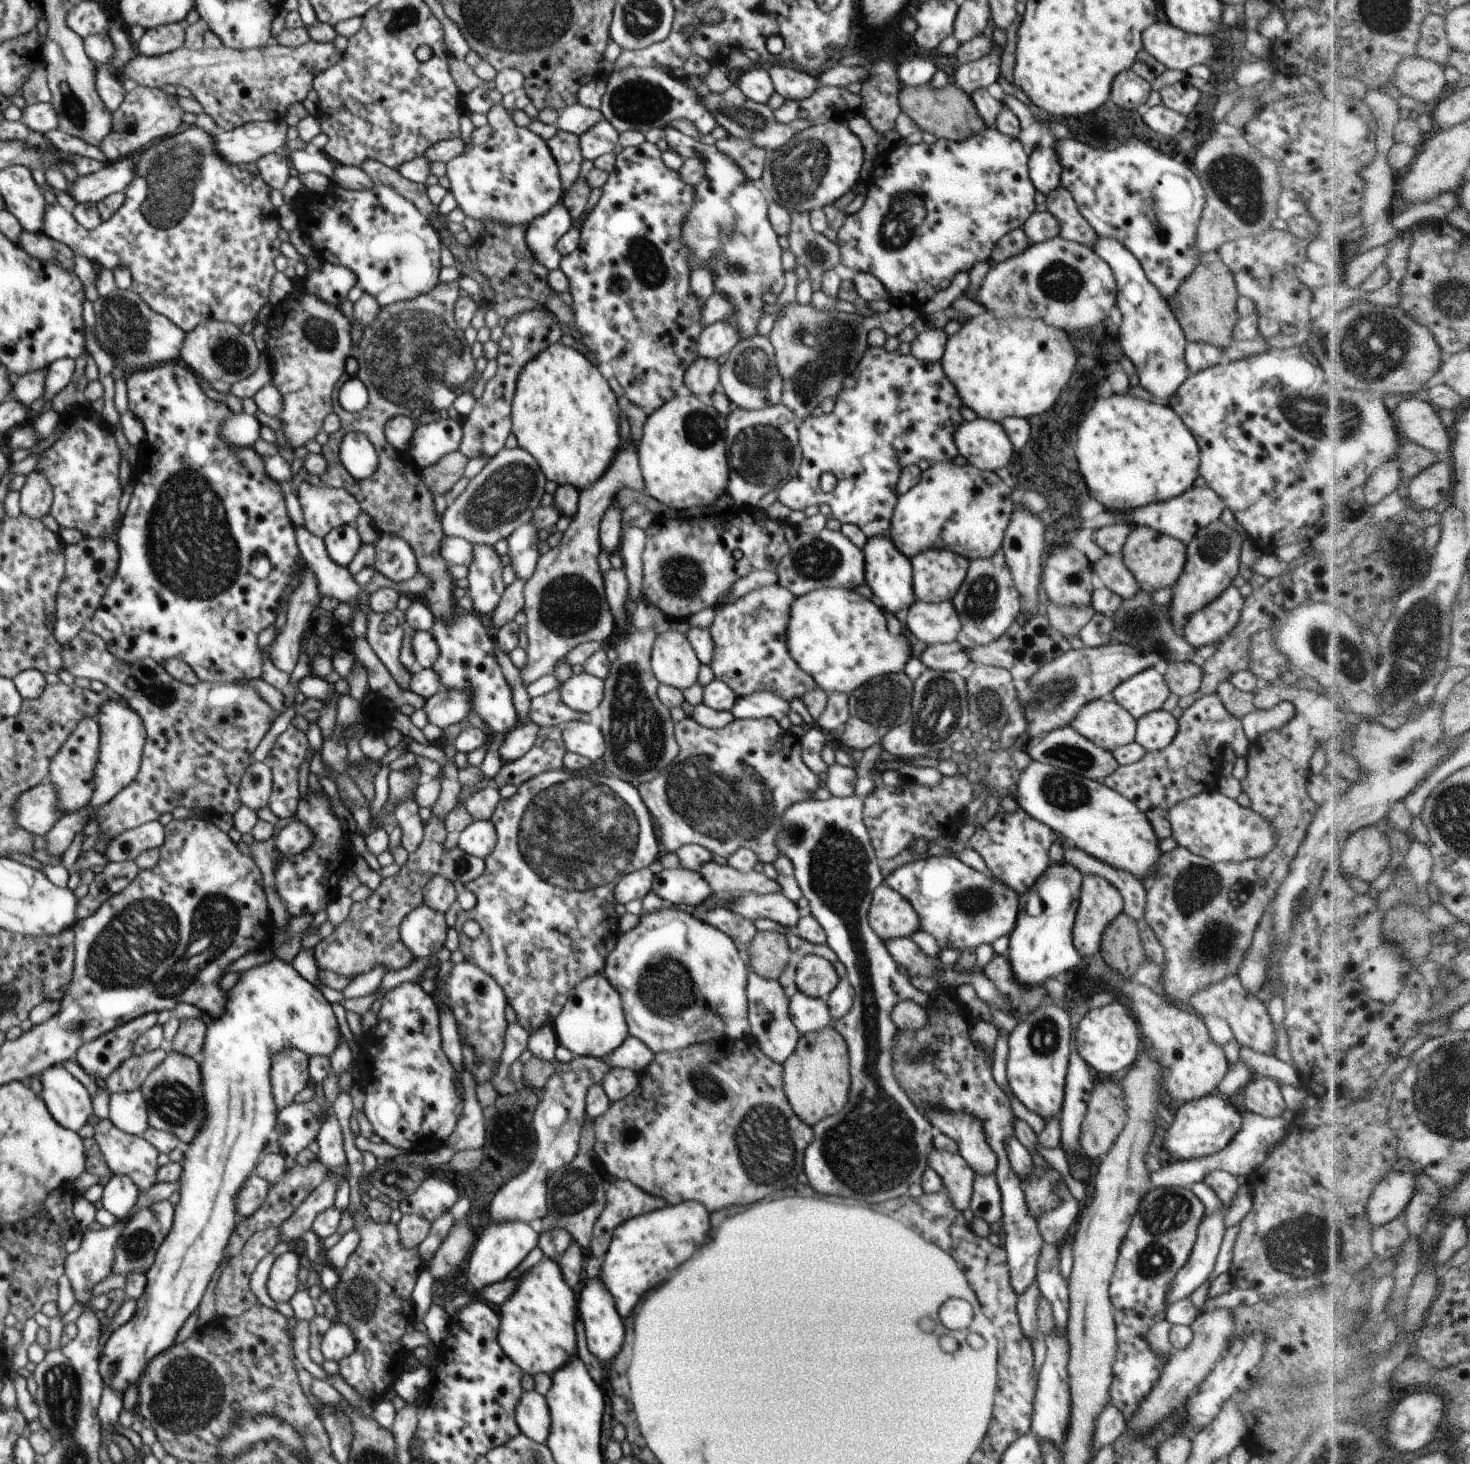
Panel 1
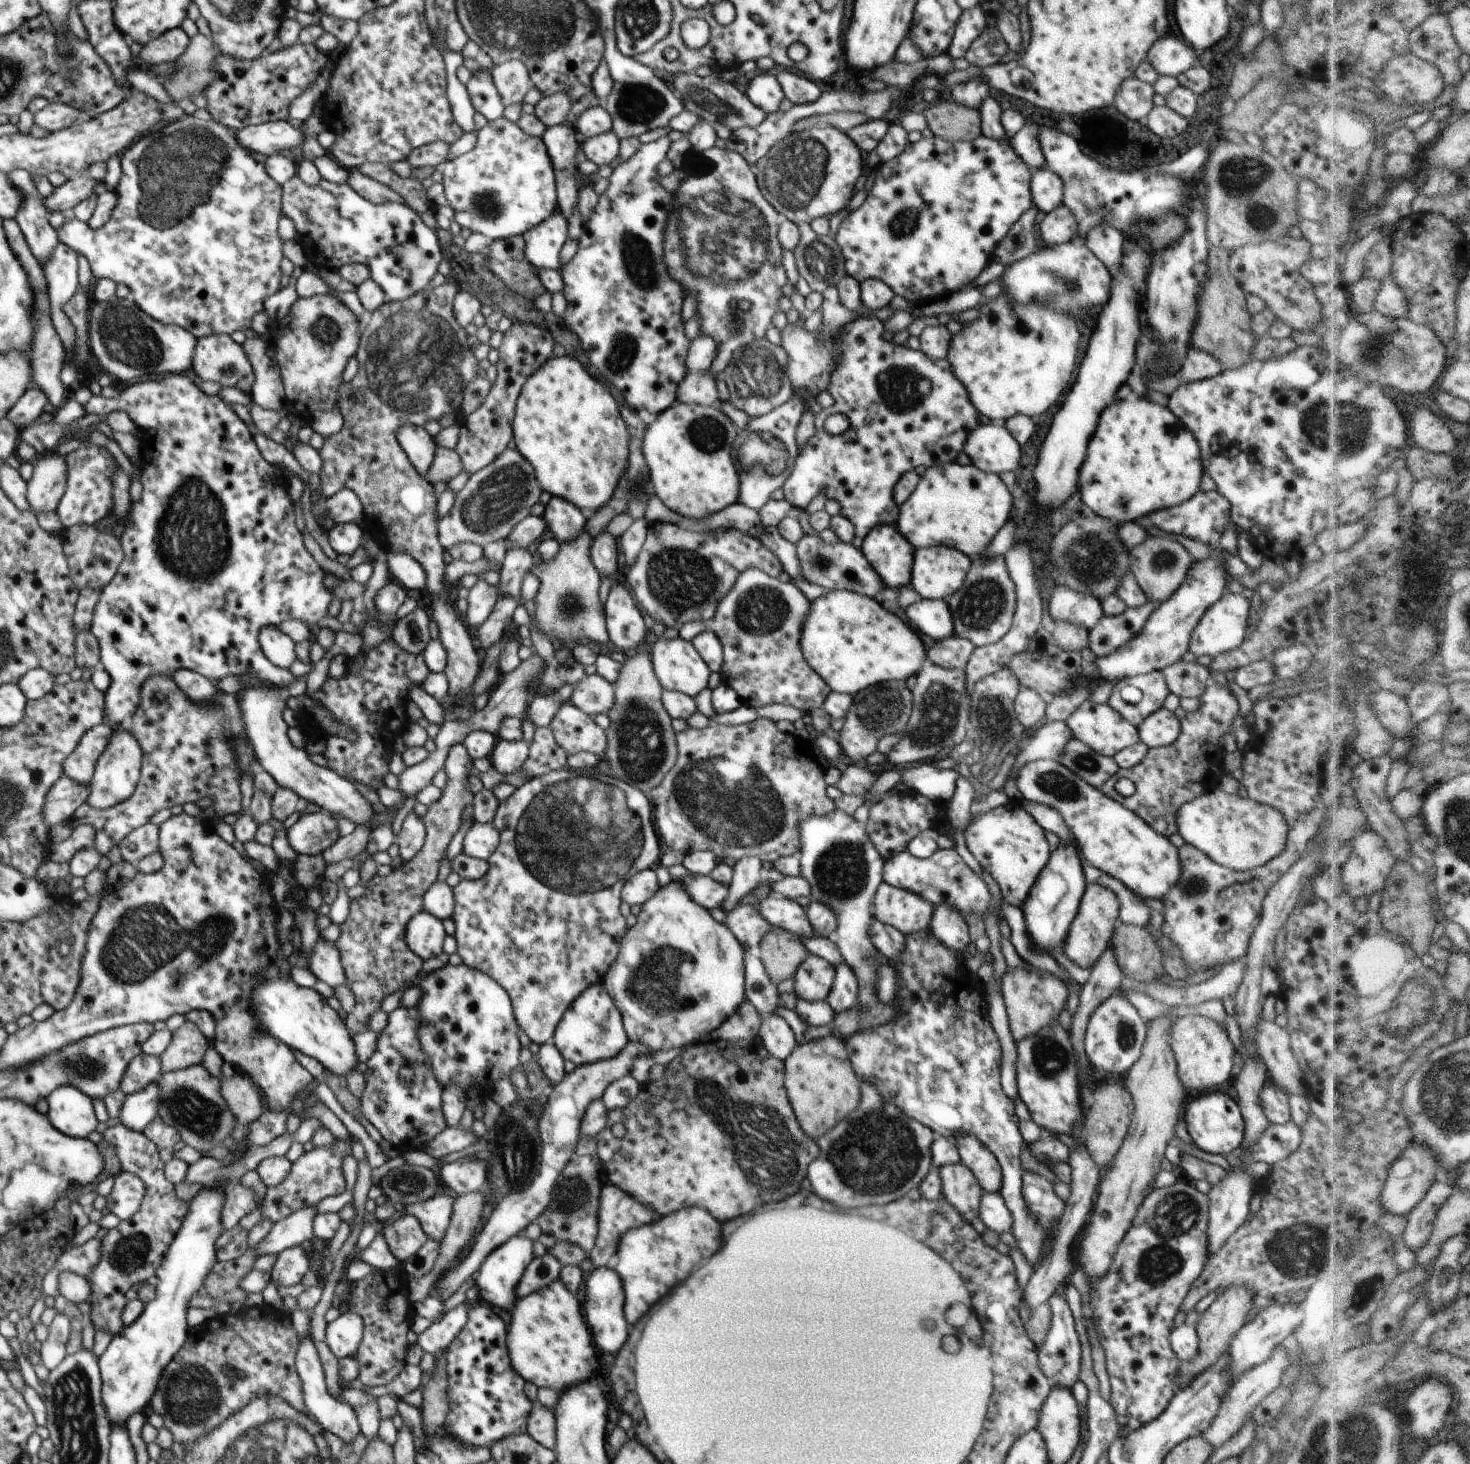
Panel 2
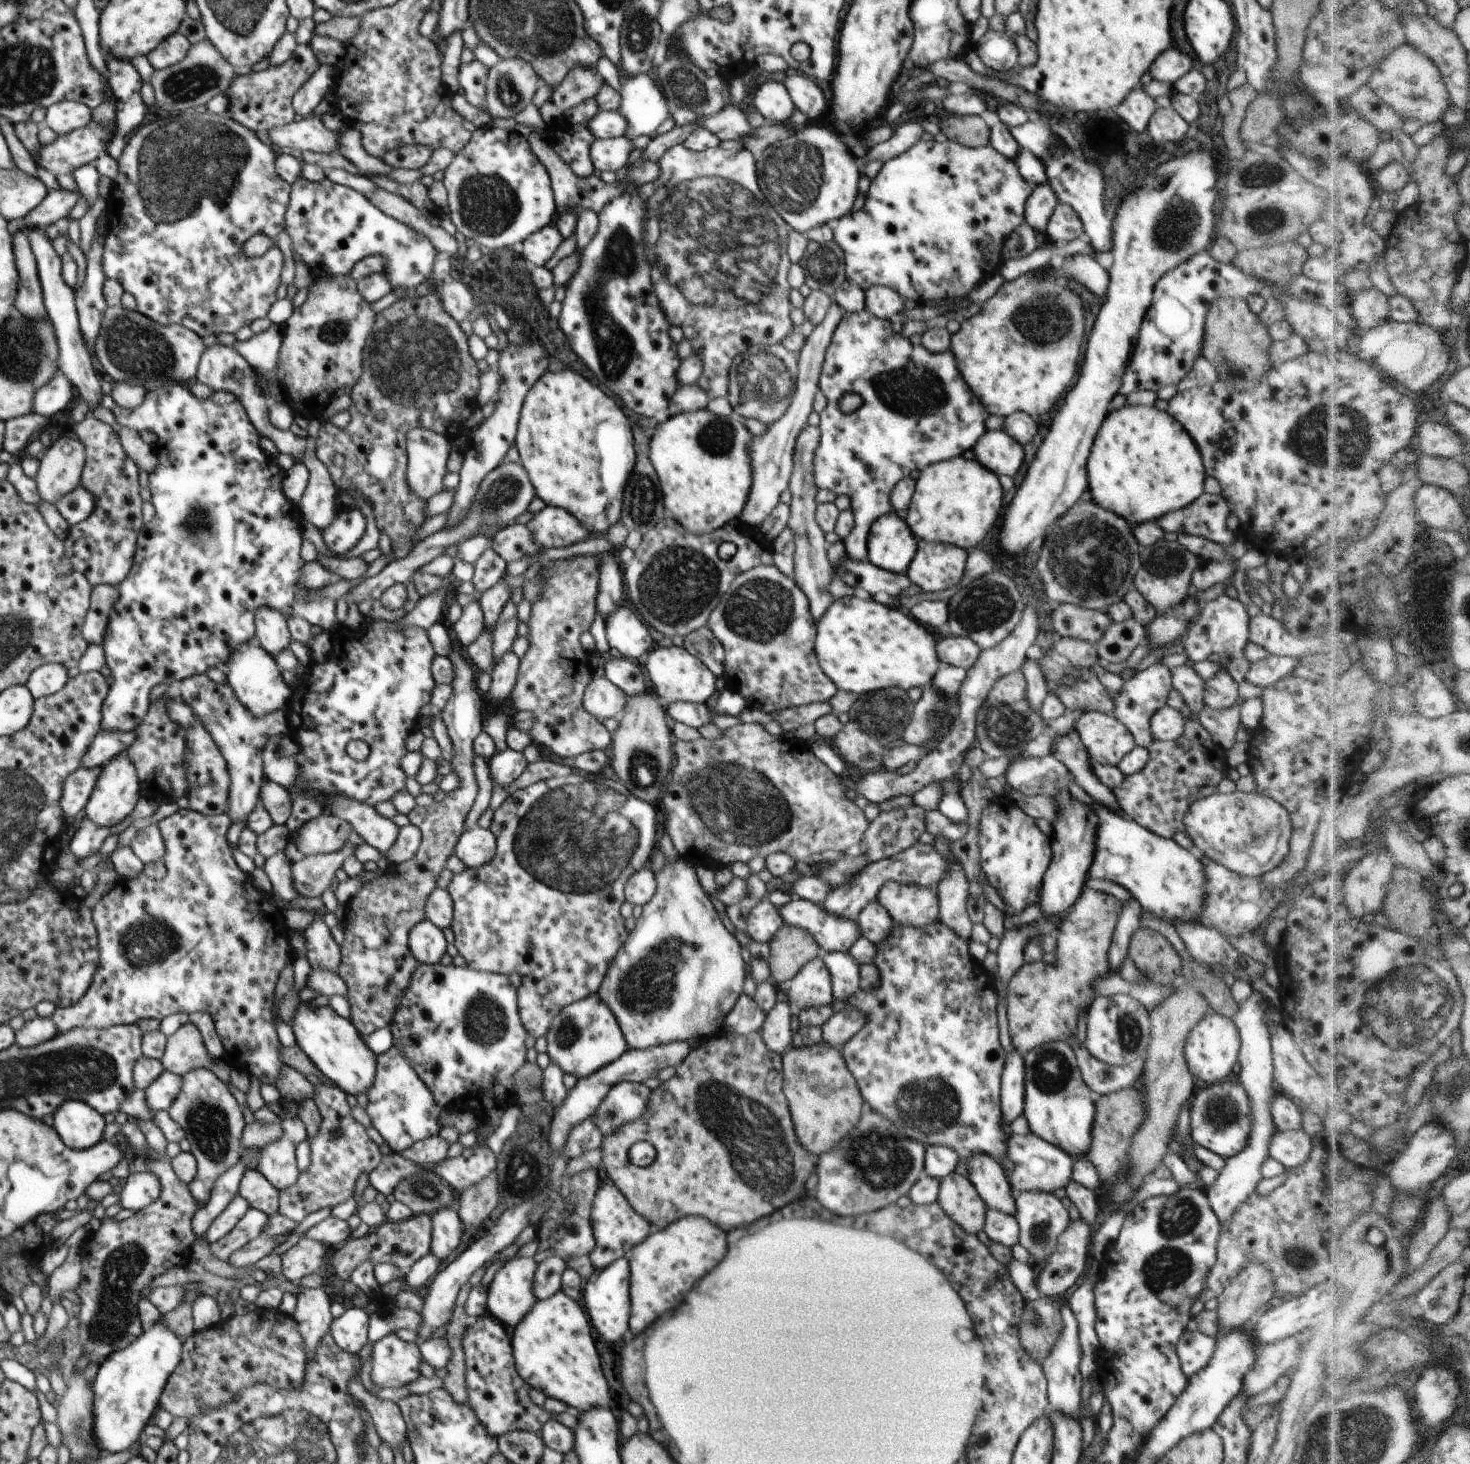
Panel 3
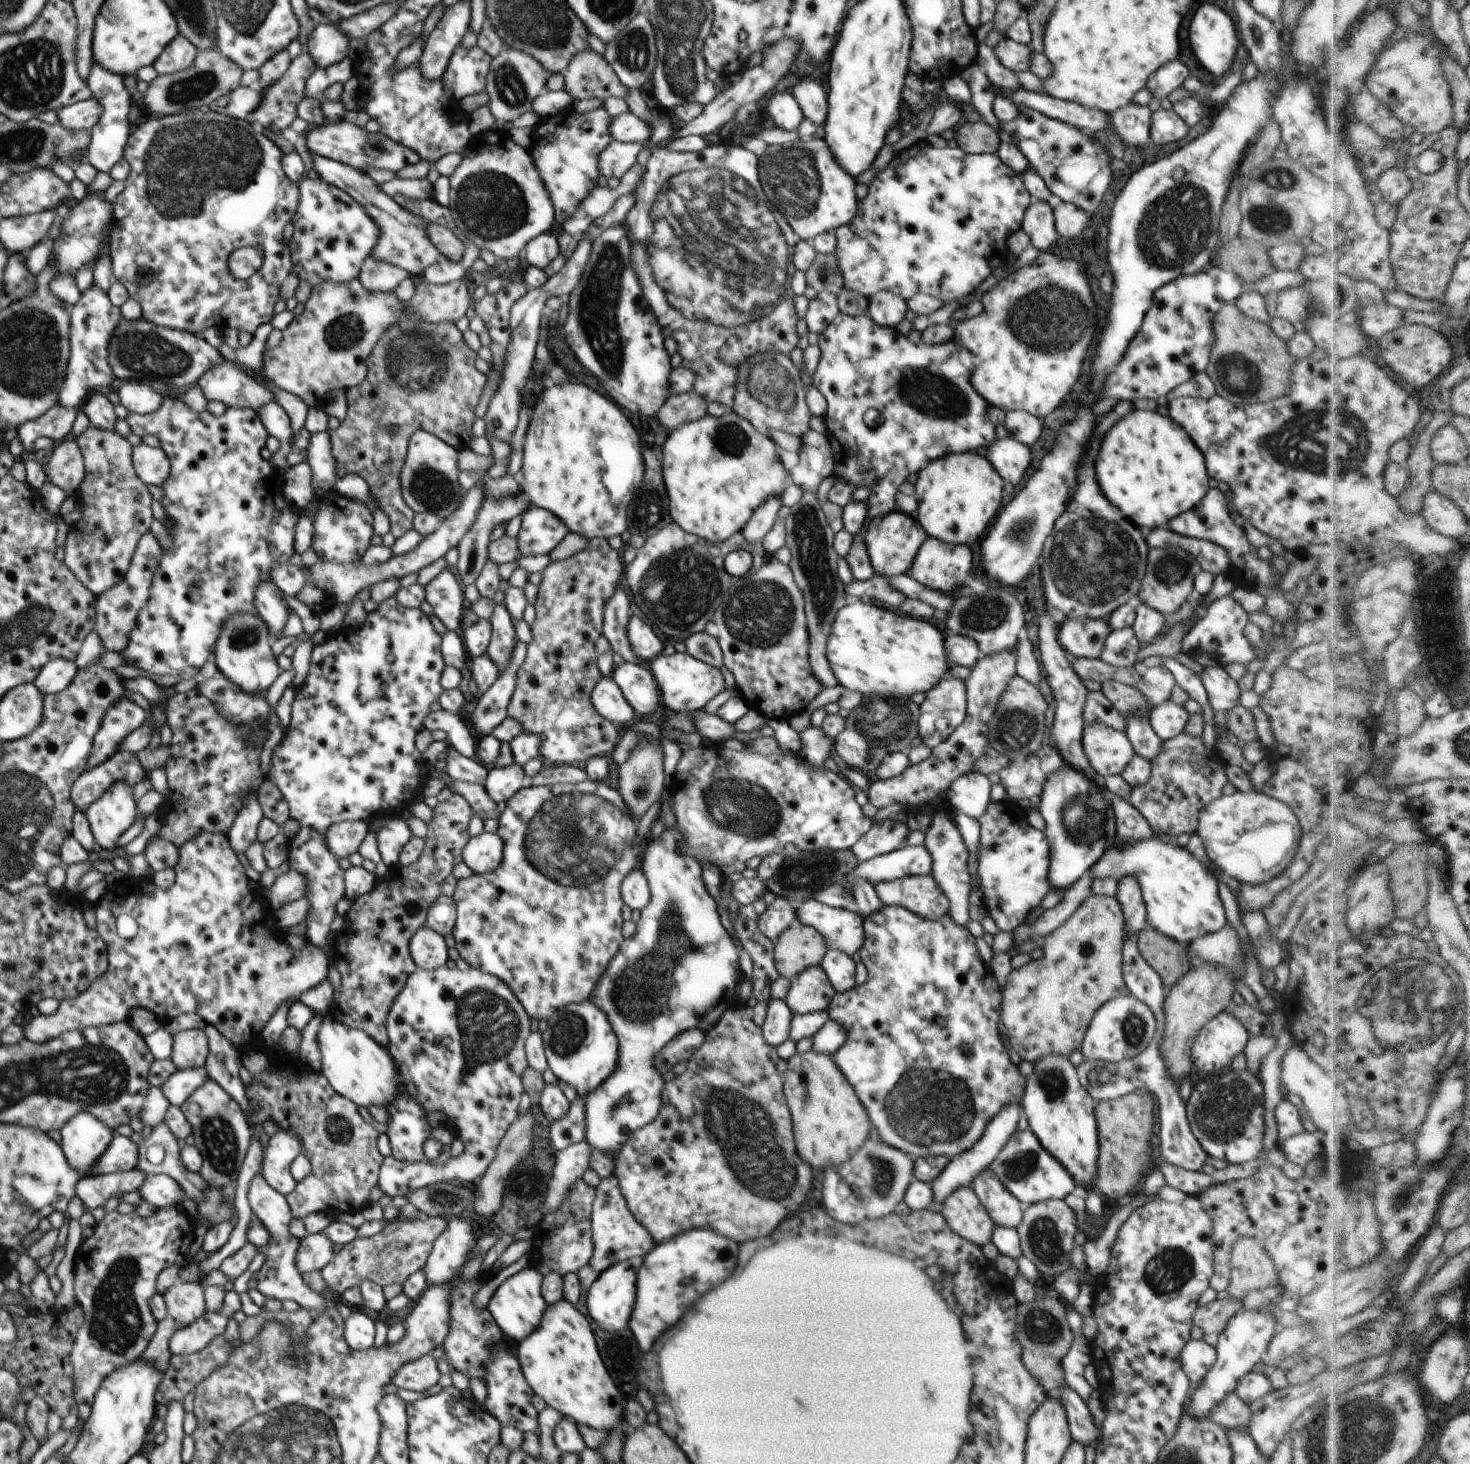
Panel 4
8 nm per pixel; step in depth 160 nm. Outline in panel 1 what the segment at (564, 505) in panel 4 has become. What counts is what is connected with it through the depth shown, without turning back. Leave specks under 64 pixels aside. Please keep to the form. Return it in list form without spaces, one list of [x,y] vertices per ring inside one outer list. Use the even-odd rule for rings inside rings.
[[[556,343],[550,345],[546,350],[543,350],[538,356],[528,362],[528,364],[525,364],[521,373],[518,375],[511,404],[511,432],[513,432],[517,438],[517,446],[527,450],[536,459],[540,470],[542,470],[547,480],[554,480],[560,487],[562,485],[572,485],[580,492],[603,477],[603,474],[608,470],[611,462],[615,459],[617,451],[621,448],[620,430],[618,429],[620,424],[620,412],[621,408],[619,407],[615,392],[608,384],[608,381],[604,379],[598,367],[594,366],[589,359],[586,359],[586,356],[582,355],[573,347],[566,347]]]

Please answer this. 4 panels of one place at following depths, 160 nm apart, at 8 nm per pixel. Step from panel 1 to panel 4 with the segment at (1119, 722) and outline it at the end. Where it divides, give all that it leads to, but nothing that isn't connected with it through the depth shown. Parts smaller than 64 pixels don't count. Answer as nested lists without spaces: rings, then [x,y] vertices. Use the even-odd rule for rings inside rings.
[[[1098,722],[1085,724],[1082,747],[1090,767],[1100,780],[1121,775],[1122,770],[1135,756],[1134,748],[1125,732]]]

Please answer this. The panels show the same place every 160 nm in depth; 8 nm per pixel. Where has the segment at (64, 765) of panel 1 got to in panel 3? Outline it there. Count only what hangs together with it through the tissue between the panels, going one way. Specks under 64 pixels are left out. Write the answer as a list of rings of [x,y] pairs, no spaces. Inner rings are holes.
[[[100,730],[83,756],[82,767],[96,769],[107,765],[112,759],[126,754],[135,738],[134,731]]]

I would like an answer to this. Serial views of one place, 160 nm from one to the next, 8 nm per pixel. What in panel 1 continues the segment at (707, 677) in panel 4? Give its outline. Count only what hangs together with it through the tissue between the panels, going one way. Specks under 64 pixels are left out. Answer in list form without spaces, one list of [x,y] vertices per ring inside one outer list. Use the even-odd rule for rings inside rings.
[[[664,631],[655,638],[650,655],[660,685],[685,691],[698,683],[701,662],[688,639],[677,631]]]

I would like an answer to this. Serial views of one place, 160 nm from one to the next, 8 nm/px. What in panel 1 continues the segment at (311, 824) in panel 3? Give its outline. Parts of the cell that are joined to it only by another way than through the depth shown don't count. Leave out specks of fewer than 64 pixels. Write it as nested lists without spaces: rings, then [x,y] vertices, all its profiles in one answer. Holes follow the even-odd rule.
[[[293,821],[278,832],[274,837],[275,850],[291,857],[303,853],[314,842],[313,830],[302,821]]]

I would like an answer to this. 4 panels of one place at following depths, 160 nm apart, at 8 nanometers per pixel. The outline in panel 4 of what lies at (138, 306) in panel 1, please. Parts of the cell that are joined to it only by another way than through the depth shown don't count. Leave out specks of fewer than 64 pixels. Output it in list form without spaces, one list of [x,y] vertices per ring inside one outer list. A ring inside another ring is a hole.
[[[143,317],[138,320],[123,319],[112,332],[108,342],[108,364],[115,378],[126,381],[162,382],[176,388],[197,385],[200,376],[224,362],[220,352],[206,340],[198,338],[186,330],[162,327],[147,322]]]

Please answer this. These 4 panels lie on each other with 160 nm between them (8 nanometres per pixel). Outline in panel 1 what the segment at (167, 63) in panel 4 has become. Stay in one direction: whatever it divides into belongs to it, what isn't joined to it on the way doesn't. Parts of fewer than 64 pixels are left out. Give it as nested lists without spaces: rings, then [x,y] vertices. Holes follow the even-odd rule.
[[[170,23],[145,31],[140,41],[135,43],[135,49],[137,54],[157,57],[182,47],[183,41],[182,26]]]

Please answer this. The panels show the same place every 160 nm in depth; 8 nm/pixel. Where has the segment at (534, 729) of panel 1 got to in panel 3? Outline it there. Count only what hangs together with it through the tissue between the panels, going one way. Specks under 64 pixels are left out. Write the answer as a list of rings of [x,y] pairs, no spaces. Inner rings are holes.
[[[510,748],[504,752],[497,752],[487,762],[491,772],[491,780],[500,786],[509,788],[528,766],[524,755]]]

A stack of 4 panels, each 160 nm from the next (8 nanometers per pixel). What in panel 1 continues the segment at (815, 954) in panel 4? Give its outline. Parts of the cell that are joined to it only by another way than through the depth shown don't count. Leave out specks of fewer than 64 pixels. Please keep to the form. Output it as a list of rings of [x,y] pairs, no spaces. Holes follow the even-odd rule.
[[[758,931],[746,958],[750,969],[767,979],[780,978],[792,954],[787,936],[778,931]]]

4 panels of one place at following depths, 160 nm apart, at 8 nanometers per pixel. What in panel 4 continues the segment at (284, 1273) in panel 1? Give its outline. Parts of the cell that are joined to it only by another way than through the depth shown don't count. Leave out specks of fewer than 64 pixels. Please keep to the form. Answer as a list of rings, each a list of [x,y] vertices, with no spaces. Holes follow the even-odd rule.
[[[324,1233],[306,1235],[296,1253],[298,1270],[302,1273],[321,1271],[334,1256],[334,1243]]]

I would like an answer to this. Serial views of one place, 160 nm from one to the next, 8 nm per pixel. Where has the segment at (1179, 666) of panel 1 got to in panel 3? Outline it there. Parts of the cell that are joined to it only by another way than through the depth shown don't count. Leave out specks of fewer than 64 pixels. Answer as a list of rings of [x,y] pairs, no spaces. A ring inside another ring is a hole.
[[[1186,665],[1171,668],[1171,679],[1173,688],[1183,695],[1183,698],[1190,707],[1192,721],[1199,722],[1199,712],[1206,706],[1203,696],[1205,681]]]

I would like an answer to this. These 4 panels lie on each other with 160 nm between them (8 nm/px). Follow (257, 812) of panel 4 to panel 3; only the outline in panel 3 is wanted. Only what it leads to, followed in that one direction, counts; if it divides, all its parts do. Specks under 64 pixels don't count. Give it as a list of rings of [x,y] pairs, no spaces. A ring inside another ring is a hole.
[[[206,673],[194,675],[181,680],[181,697],[192,707],[197,717],[212,735],[213,741],[220,748],[230,775],[229,806],[226,813],[231,822],[245,823],[255,811],[265,782],[263,773],[263,752],[269,740],[276,735],[286,735],[289,730],[284,709],[274,709],[257,717],[251,713],[234,694],[232,687],[226,682],[218,684]]]

